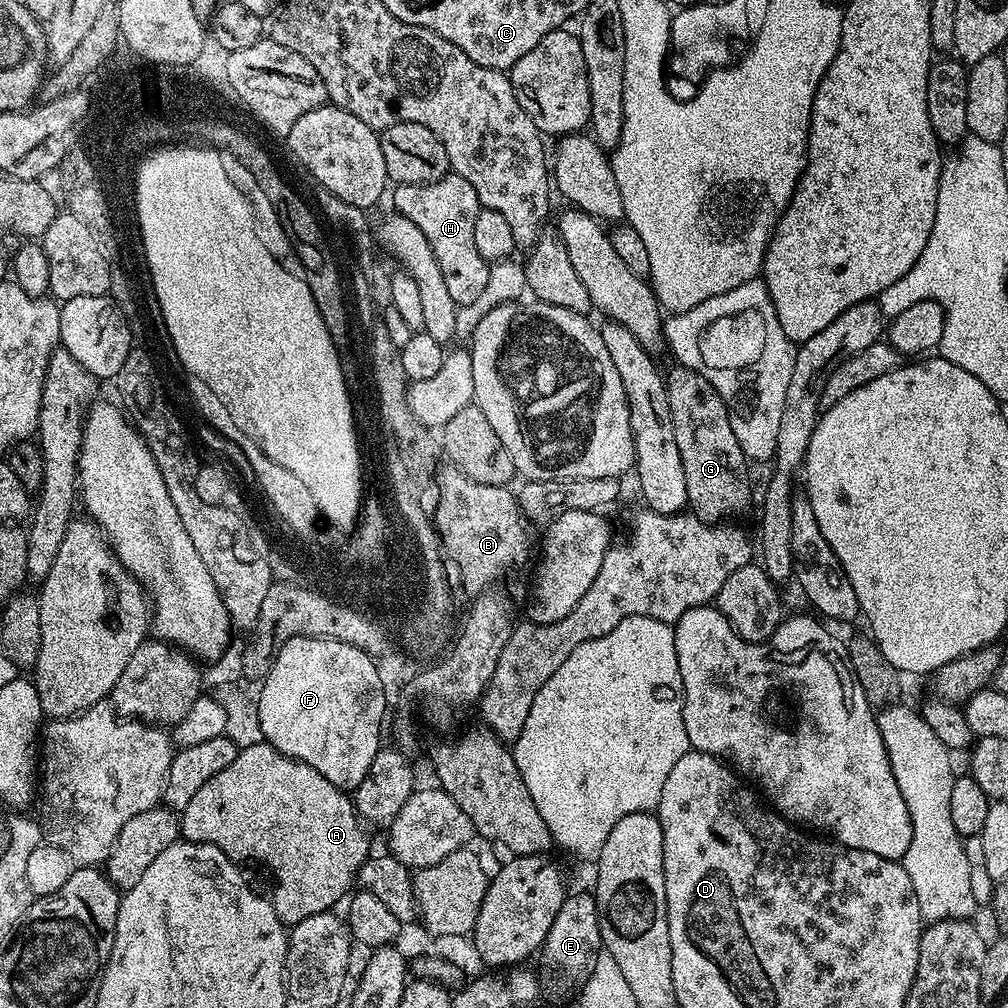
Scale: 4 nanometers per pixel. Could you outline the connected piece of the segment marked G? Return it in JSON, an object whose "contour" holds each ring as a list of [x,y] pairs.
{"contour":[[[672,366],[672,369],[667,369],[666,372],[666,383],[668,386],[668,397],[670,398],[670,418],[674,422],[674,439],[678,441],[678,454],[682,454],[682,470],[686,470],[686,498],[688,499],[688,508],[690,509],[691,515],[697,516],[700,521],[704,524],[720,524],[721,522],[727,521],[724,520],[727,516],[736,516],[739,512],[744,512],[748,508],[748,503],[752,500],[752,488],[748,485],[748,467],[750,467],[749,461],[746,459],[744,455],[744,451],[742,450],[742,446],[738,446],[738,438],[734,438],[734,429],[730,426],[730,414],[726,410],[726,402],[722,402],[722,398],[719,394],[714,390],[714,386],[710,386],[710,382],[706,382],[706,378],[702,378],[702,374],[698,374],[694,370],[690,370],[689,368],[683,366]]]}

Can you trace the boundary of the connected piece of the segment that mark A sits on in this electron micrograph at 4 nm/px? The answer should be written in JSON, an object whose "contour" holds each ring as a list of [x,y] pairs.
{"contour":[[[259,743],[245,748],[243,745],[226,770],[218,770],[210,782],[202,782],[198,794],[194,794],[179,813],[180,834],[185,840],[218,846],[231,860],[257,860],[265,864],[276,879],[276,889],[270,893],[274,910],[286,926],[291,926],[302,922],[302,918],[310,918],[310,914],[335,909],[335,904],[353,891],[360,867],[370,855],[369,829],[356,815],[353,797],[345,789],[322,778],[314,766],[282,755],[270,743]]]}

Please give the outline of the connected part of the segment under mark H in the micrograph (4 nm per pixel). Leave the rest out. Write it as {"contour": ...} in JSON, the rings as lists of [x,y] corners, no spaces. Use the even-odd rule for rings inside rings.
{"contour":[[[449,174],[443,176],[438,182],[429,184],[398,184],[391,189],[390,200],[392,196],[391,207],[397,212],[401,212],[422,234],[426,236],[426,242],[430,242],[430,250],[434,250],[434,258],[438,266],[442,266],[442,278],[446,278],[446,290],[450,290],[450,298],[454,298],[457,306],[463,306],[474,302],[486,290],[488,281],[489,261],[478,254],[478,246],[474,246],[474,218],[478,218],[480,213],[480,199],[478,194],[474,194],[474,186],[466,182],[466,178]]]}

